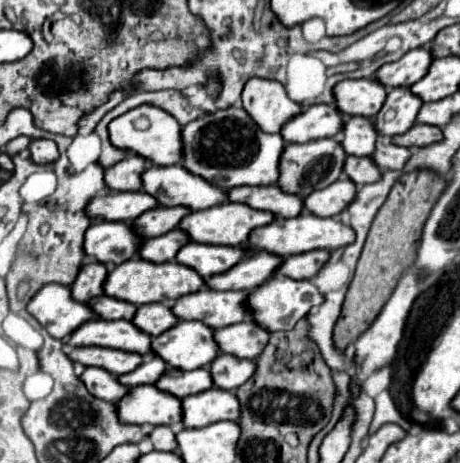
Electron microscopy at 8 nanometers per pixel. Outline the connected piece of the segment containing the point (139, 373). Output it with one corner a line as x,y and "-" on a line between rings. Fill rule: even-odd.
158,355
144,359
144,363
140,367
136,367
134,371
120,375
118,381
126,383
126,387
138,387
138,385
146,385
146,383
156,383
162,373
166,369
164,359
158,359

